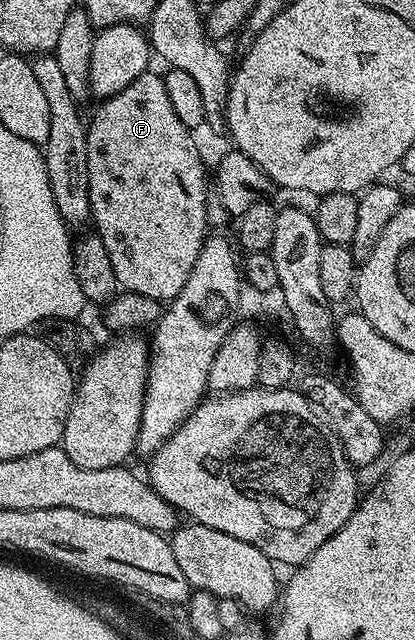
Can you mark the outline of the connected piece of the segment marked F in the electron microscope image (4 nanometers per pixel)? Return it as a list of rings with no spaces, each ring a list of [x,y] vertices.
[[[146,72],[139,77],[123,92],[115,96],[104,99],[101,106],[90,117],[87,122],[85,135],[87,136],[87,172],[89,173],[89,195],[91,196],[92,225],[97,225],[96,237],[103,240],[103,248],[107,248],[107,256],[111,256],[111,268],[115,268],[118,287],[122,291],[139,296],[147,296],[158,300],[172,300],[191,276],[195,268],[195,260],[199,260],[199,252],[203,248],[207,231],[210,229],[207,212],[208,202],[211,199],[209,193],[205,191],[205,162],[201,159],[201,150],[197,147],[197,142],[193,139],[194,131],[179,120],[175,114],[175,108],[171,108],[171,100],[167,98],[167,88],[164,77],[160,73]]]

